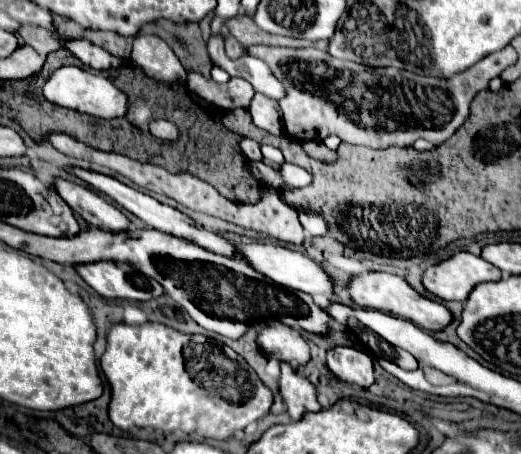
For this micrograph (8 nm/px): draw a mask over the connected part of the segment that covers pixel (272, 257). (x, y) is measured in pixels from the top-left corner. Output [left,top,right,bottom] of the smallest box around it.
[234,242,332,294]

